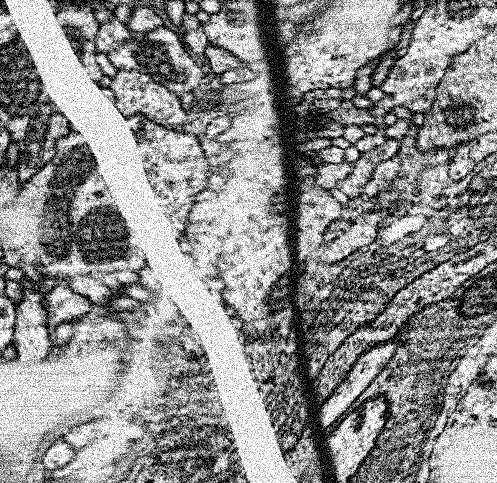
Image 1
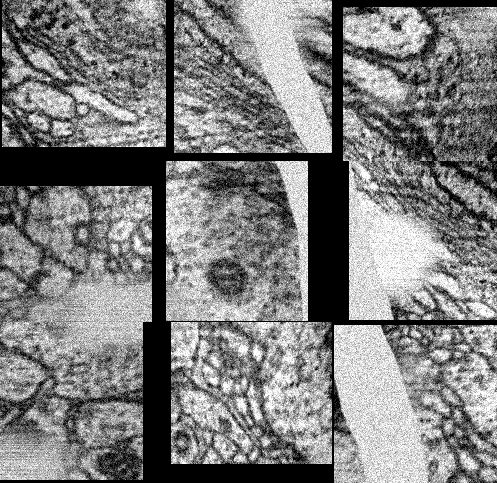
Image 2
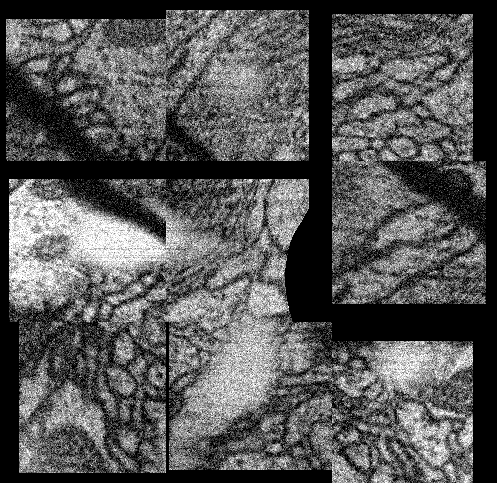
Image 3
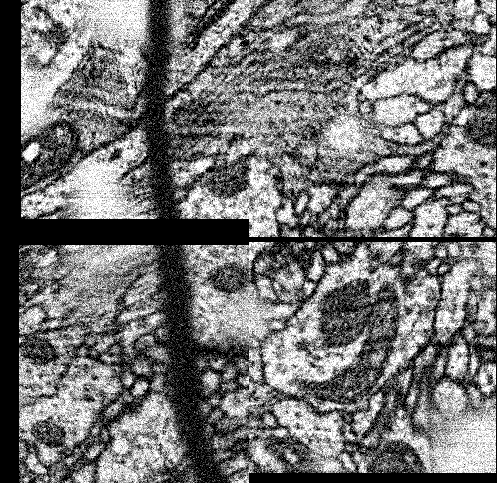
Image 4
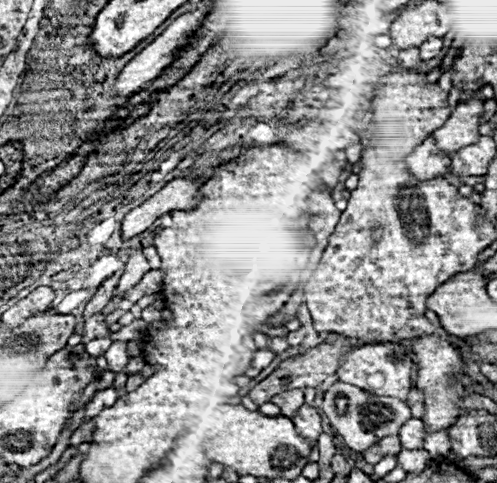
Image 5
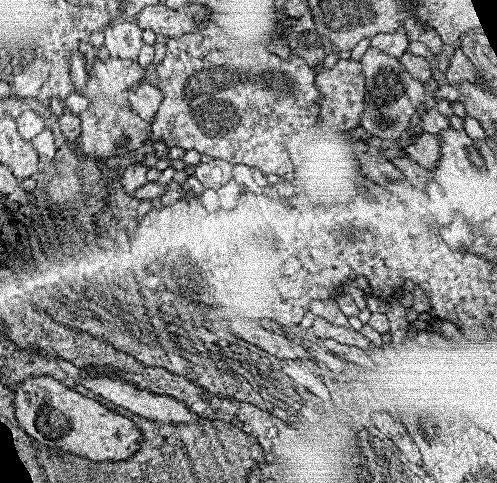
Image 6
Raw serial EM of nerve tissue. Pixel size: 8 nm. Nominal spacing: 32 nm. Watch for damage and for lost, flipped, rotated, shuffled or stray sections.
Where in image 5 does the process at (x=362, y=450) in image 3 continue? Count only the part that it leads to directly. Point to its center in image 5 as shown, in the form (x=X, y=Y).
(x=309, y=424)

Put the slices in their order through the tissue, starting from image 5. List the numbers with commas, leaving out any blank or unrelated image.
5, 2, 6, 1, 4, 3

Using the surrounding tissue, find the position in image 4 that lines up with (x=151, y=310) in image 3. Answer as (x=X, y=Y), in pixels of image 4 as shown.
(x=328, y=306)

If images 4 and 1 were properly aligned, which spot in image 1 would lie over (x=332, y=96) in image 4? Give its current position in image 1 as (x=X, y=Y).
(x=170, y=415)

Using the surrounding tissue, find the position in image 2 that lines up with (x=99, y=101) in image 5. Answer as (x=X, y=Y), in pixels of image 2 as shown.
(x=419, y=105)

